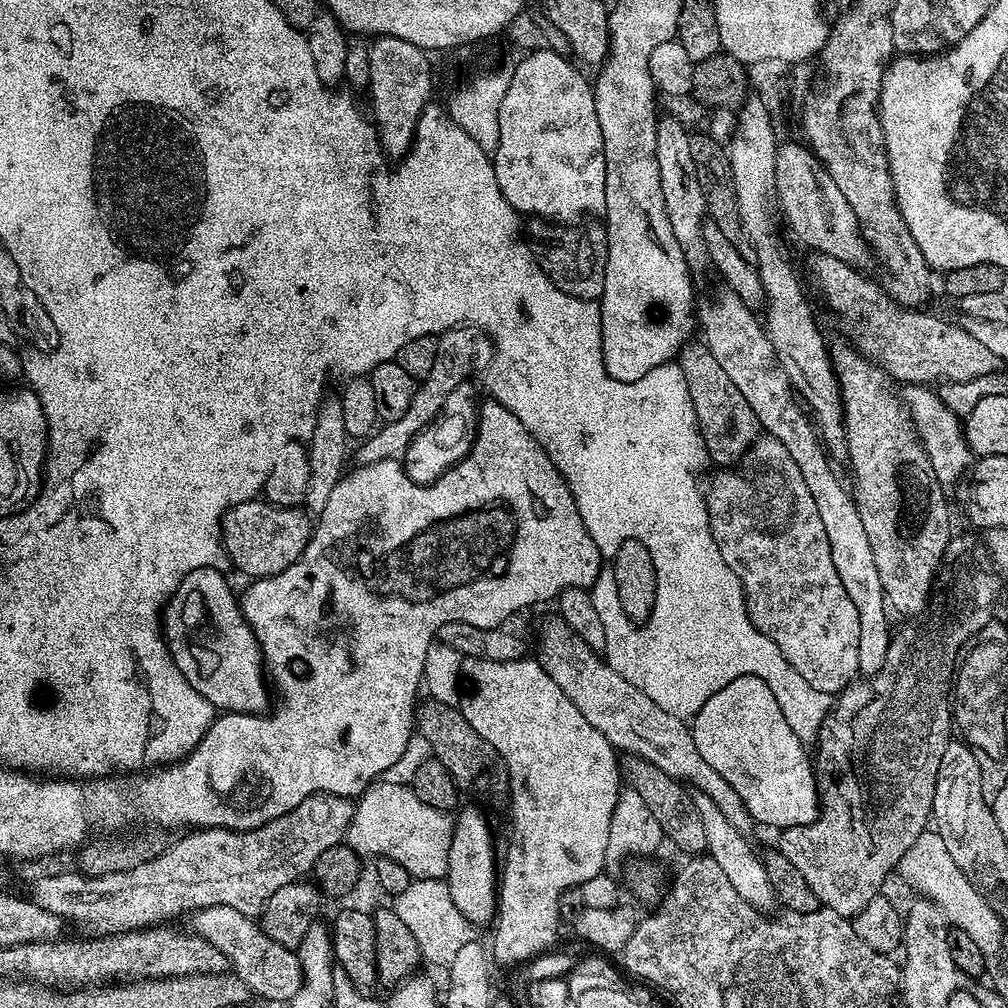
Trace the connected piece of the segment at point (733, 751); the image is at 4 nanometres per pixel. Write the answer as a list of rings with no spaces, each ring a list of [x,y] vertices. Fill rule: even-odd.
[[[743,676],[722,686],[722,690],[711,696],[706,706],[702,706],[702,710],[691,717],[690,727],[698,754],[702,754],[706,763],[718,770],[718,774],[722,774],[730,786],[734,786],[738,798],[742,798],[757,825],[769,824],[775,830],[783,830],[806,826],[816,820],[820,812],[820,793],[816,791],[816,773],[809,749],[807,752],[804,749],[807,748],[805,741],[800,740],[794,730],[790,730],[790,722],[786,722],[778,701],[774,699],[774,690],[770,690],[762,678]]]

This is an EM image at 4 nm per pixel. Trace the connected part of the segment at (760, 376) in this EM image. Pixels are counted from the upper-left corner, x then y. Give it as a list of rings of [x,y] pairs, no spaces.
[[[729,290],[722,292],[713,304],[706,305],[701,312],[699,309],[698,324],[699,327],[700,324],[704,327],[703,343],[707,344],[710,354],[714,354],[718,366],[726,370],[730,382],[738,386],[738,394],[746,398],[750,410],[754,410],[757,425],[767,435],[780,440],[782,446],[790,450],[790,458],[798,462],[798,470],[802,470],[802,478],[809,487],[810,494],[814,494],[818,518],[822,518],[822,526],[826,526],[826,538],[830,542],[830,558],[834,558],[834,570],[838,570],[838,578],[842,578],[842,586],[846,586],[846,594],[850,594],[850,602],[854,602],[854,607],[858,610],[859,675],[871,678],[886,660],[886,650],[892,641],[893,629],[888,628],[890,608],[882,590],[882,578],[878,578],[878,566],[874,566],[874,552],[870,550],[870,540],[862,527],[862,520],[858,518],[856,503],[845,481],[843,484],[836,477],[836,472],[832,469],[833,461],[813,421],[798,403],[792,384],[786,378],[786,370],[782,370],[774,354],[774,346],[770,346],[765,325],[756,321],[757,313],[744,305],[735,293]]]

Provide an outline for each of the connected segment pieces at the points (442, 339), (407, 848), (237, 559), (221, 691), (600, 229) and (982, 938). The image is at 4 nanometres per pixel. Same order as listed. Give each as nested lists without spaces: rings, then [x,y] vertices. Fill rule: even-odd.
[[[467,327],[449,328],[436,340],[436,357],[434,358],[434,370],[426,374],[426,378],[419,381],[416,393],[410,402],[410,410],[402,414],[402,418],[389,420],[375,434],[367,437],[360,449],[355,449],[361,465],[373,464],[379,460],[394,460],[403,457],[411,440],[414,439],[429,423],[435,420],[445,411],[448,403],[447,395],[459,383],[467,381],[472,375],[472,336],[473,333]]]
[[[382,778],[377,780],[363,796],[359,797],[352,813],[352,821],[348,827],[346,843],[361,858],[383,858],[393,860],[417,880],[439,880],[447,874],[447,858],[453,829],[453,817],[442,810],[434,810],[434,806],[426,806],[418,794],[409,785],[394,785]]]
[[[263,499],[247,500],[234,506],[220,522],[224,555],[248,578],[273,576],[290,566],[306,550],[312,536],[313,521],[300,508],[279,508]]]
[[[199,568],[190,574],[186,574],[186,578],[182,578],[182,582],[177,586],[175,594],[168,601],[168,607],[164,610],[162,617],[164,639],[168,646],[168,652],[172,656],[174,666],[180,671],[182,678],[186,678],[186,682],[190,682],[190,686],[194,686],[194,690],[198,694],[202,694],[202,698],[208,700],[213,708],[223,710],[224,712],[255,712],[257,714],[264,714],[270,708],[270,700],[268,704],[268,692],[270,696],[270,688],[266,683],[264,656],[260,652],[260,644],[256,641],[256,635],[252,633],[251,626],[248,625],[246,618],[240,612],[240,602],[237,593],[232,593],[232,588],[228,585],[228,580],[222,573],[223,571],[220,568]]]
[[[588,222],[585,228],[564,226],[557,236],[548,240],[549,252],[540,252],[540,269],[566,294],[579,300],[599,301],[604,292],[604,271],[608,261],[608,235],[603,223]]]
[[[925,830],[914,844],[902,854],[898,865],[898,876],[905,880],[910,887],[923,899],[937,904],[944,912],[949,925],[958,930],[963,930],[971,940],[982,950],[985,961],[992,962],[992,959],[1000,952],[1000,939],[1004,936],[1005,921],[994,912],[994,906],[982,898],[982,894],[958,870],[954,858],[950,858],[950,850],[946,850],[946,842],[935,830]]]

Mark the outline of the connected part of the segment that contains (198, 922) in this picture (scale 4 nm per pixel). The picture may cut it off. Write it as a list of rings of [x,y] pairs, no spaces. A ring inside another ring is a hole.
[[[210,906],[191,913],[190,920],[195,935],[201,936],[219,955],[221,952],[232,963],[231,971],[244,983],[251,995],[253,992],[264,1000],[288,1002],[298,994],[304,978],[297,953],[269,938],[253,917],[242,914],[231,906]]]

